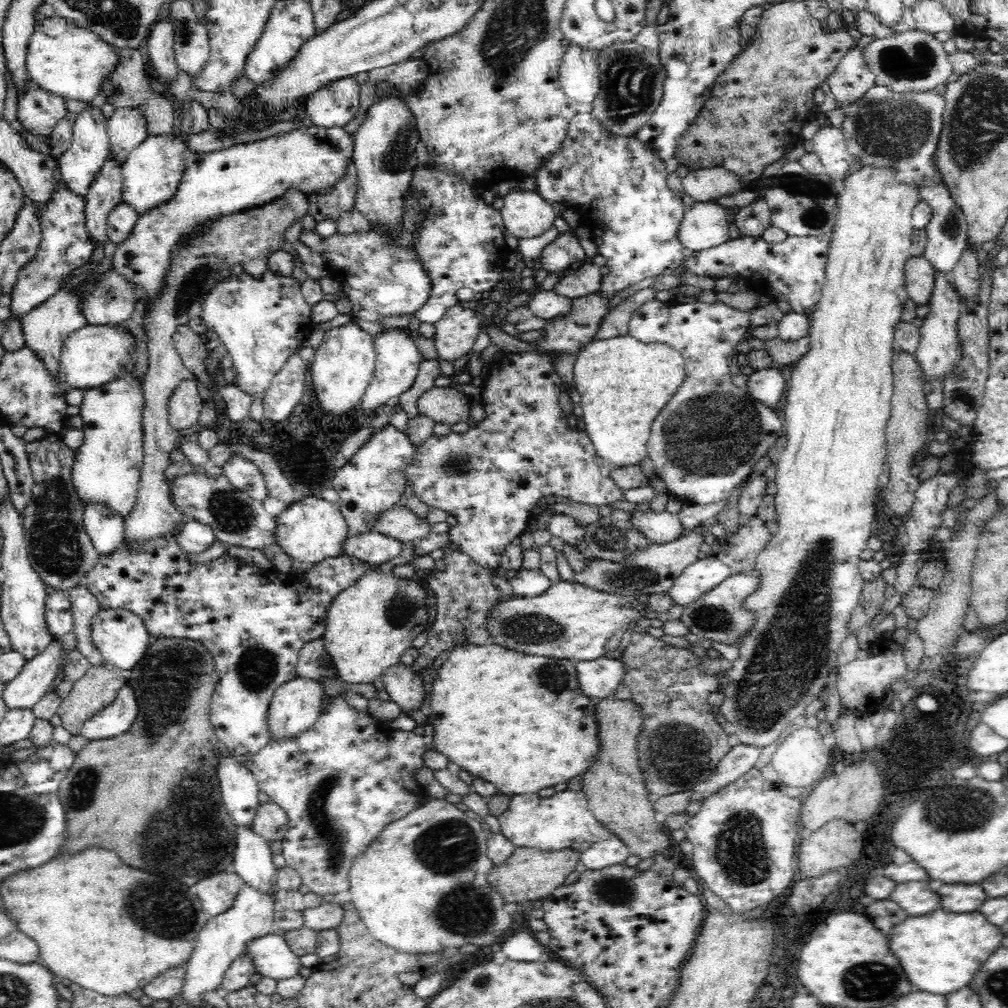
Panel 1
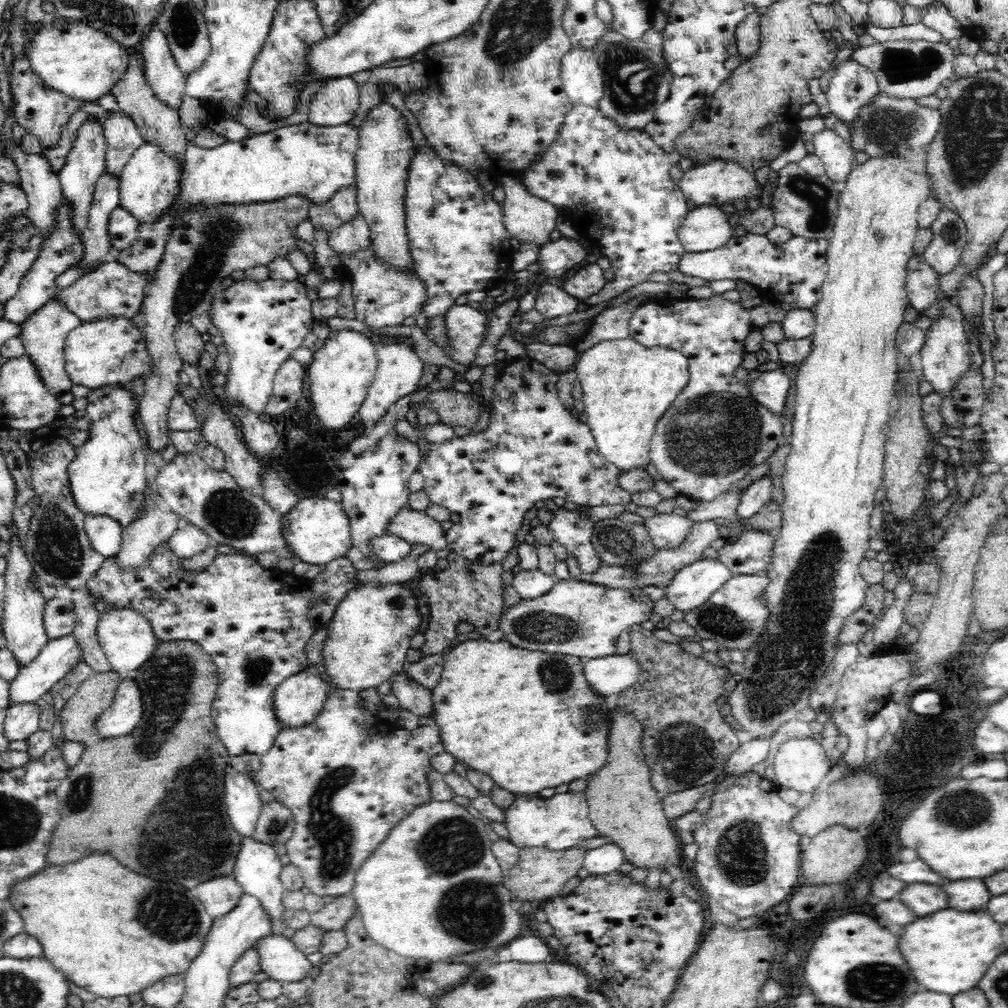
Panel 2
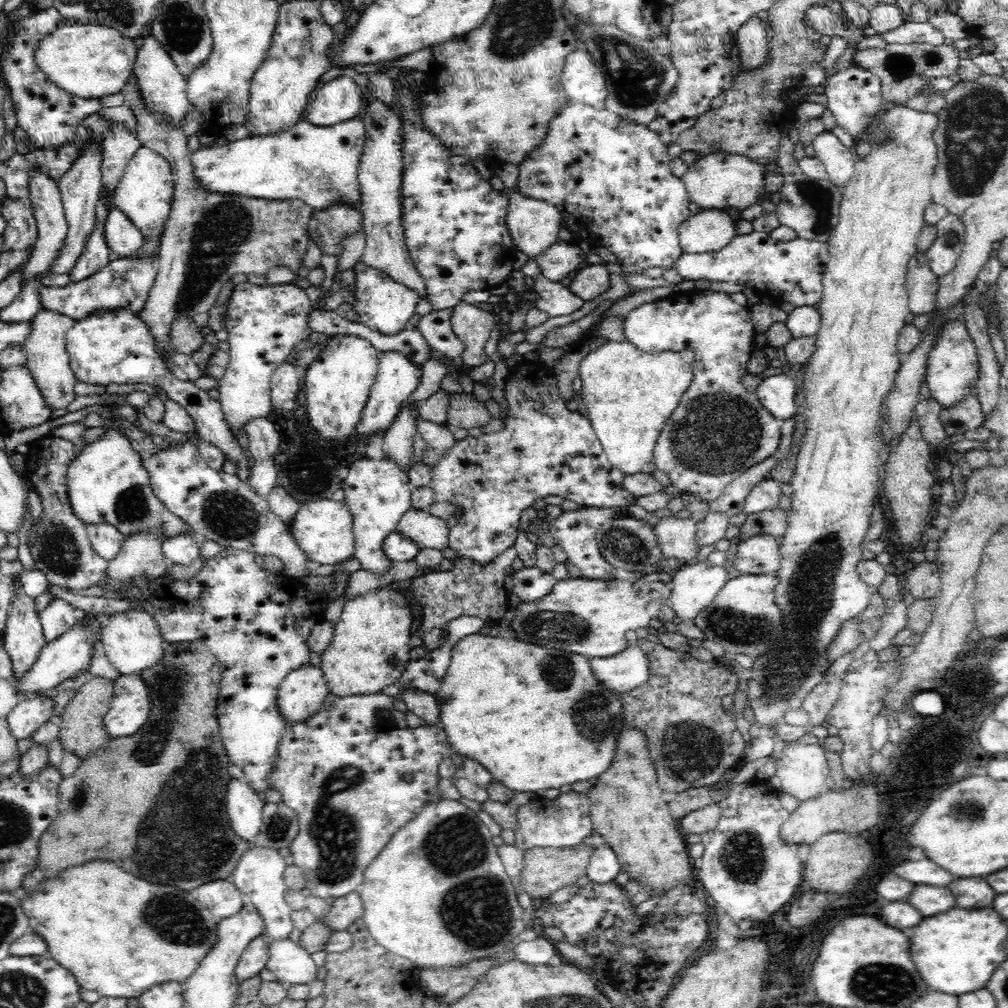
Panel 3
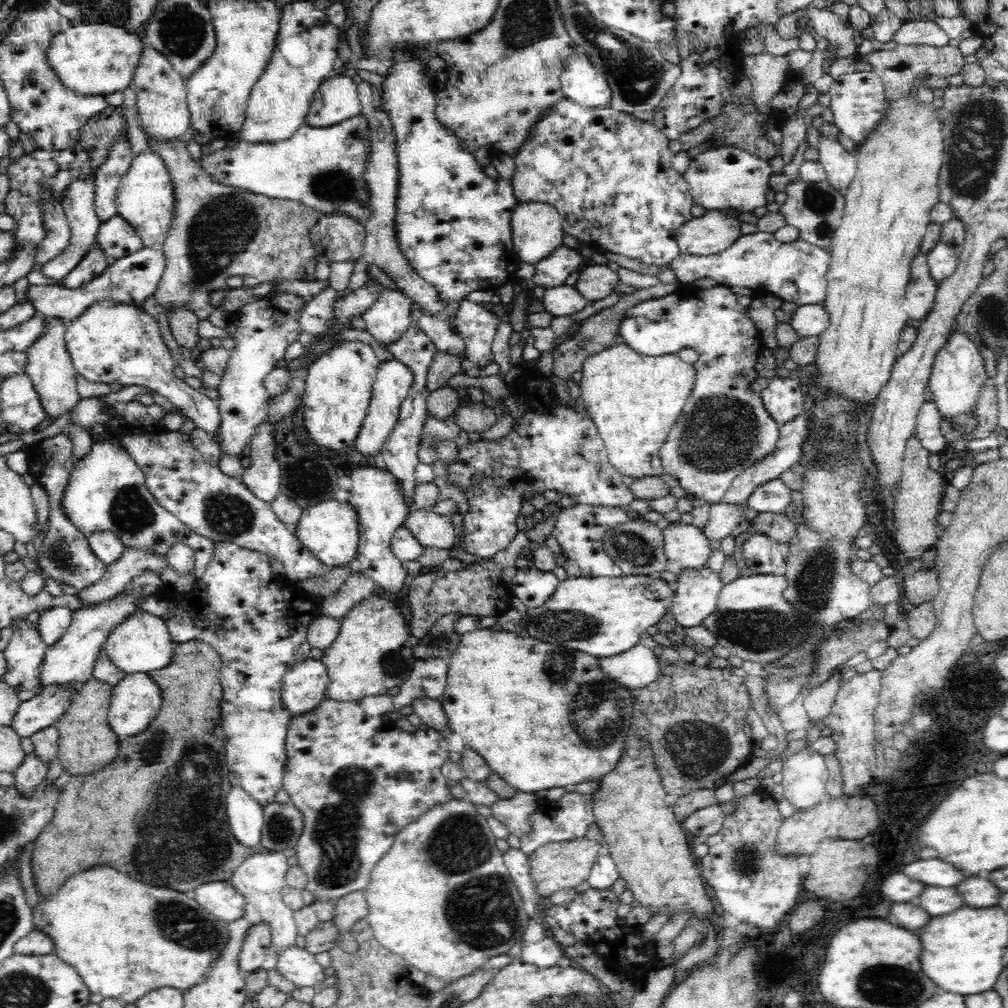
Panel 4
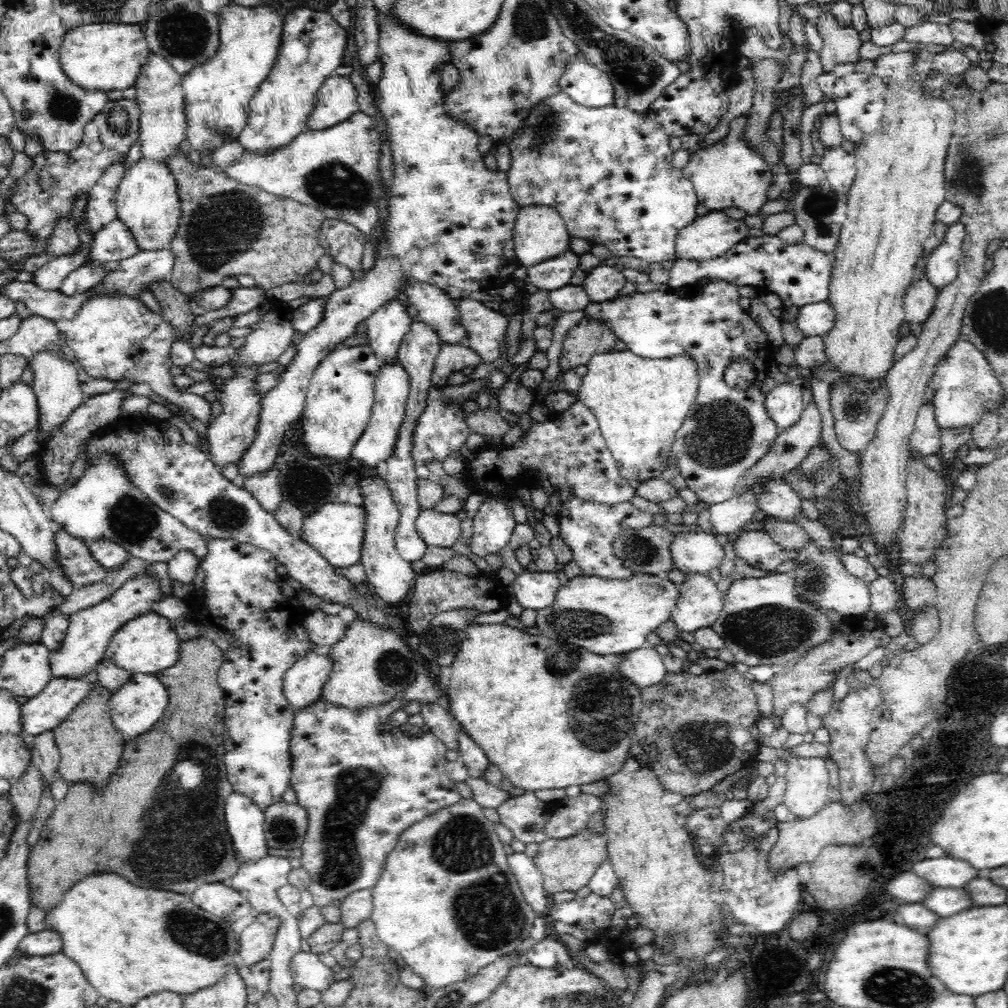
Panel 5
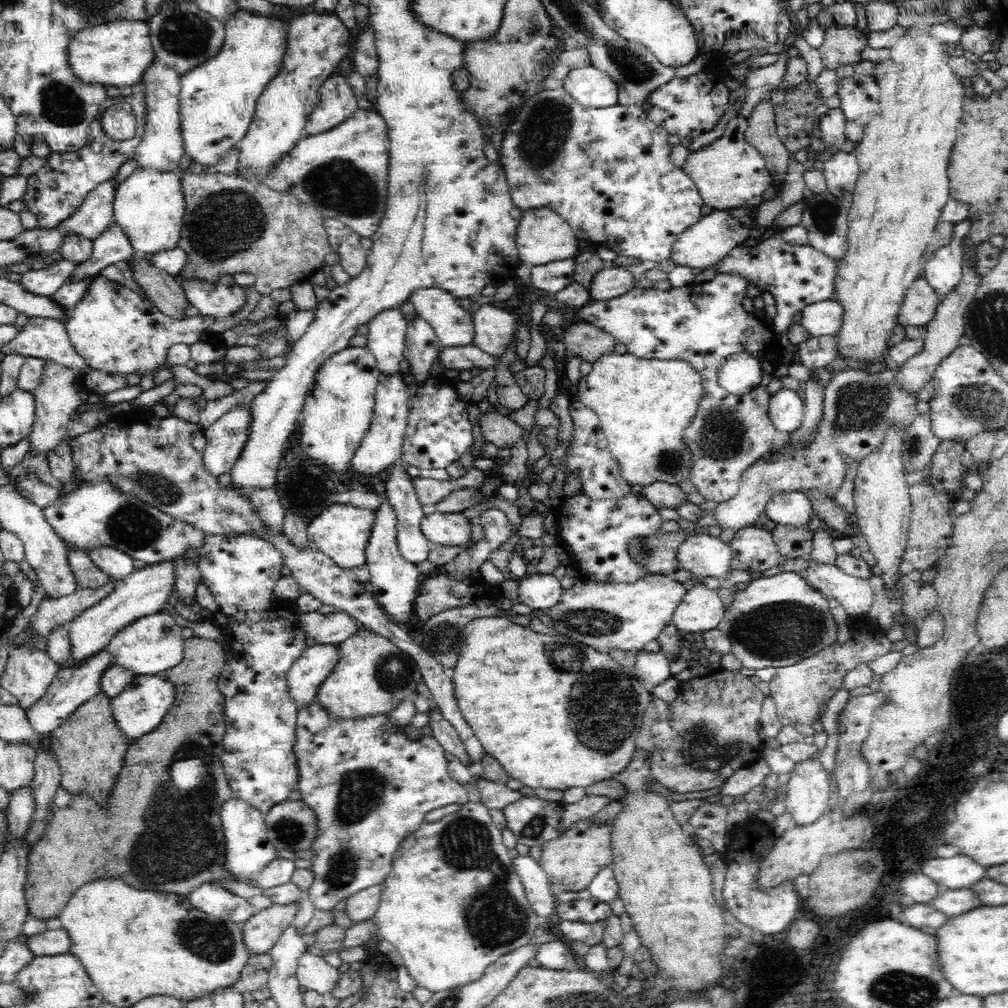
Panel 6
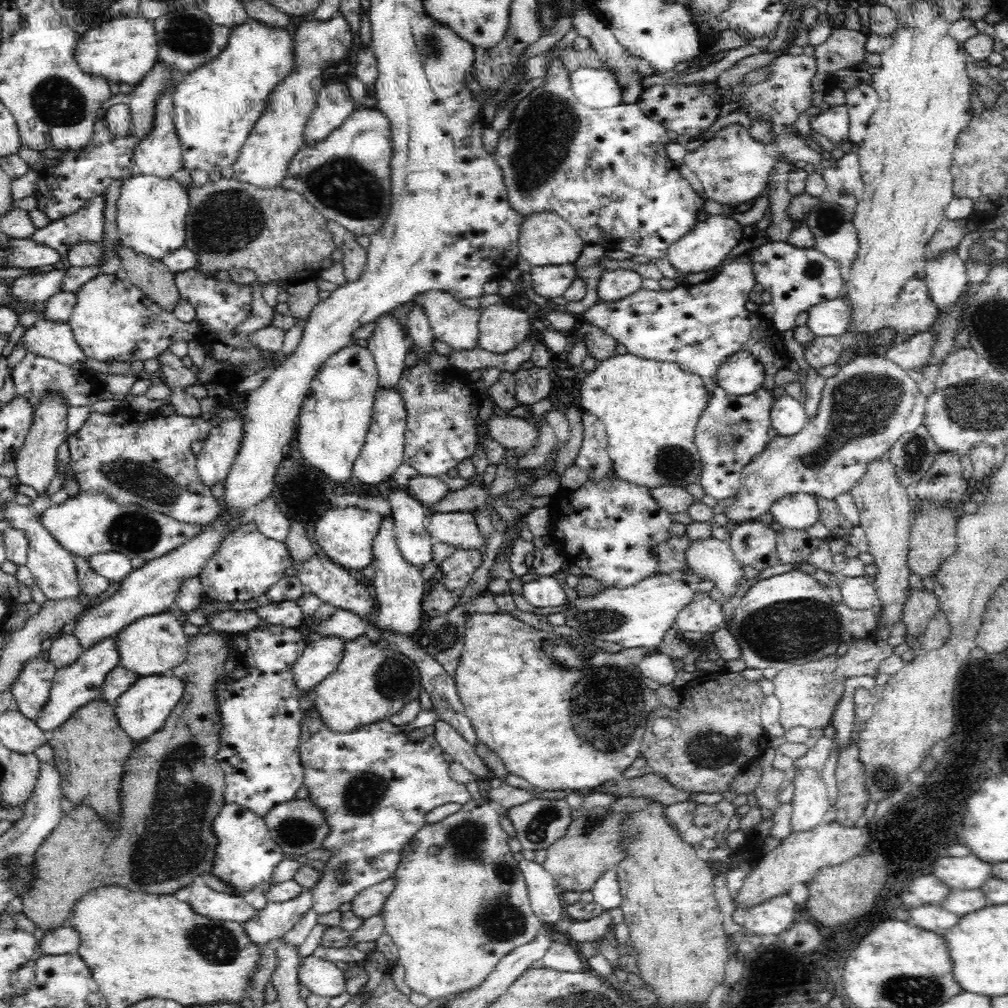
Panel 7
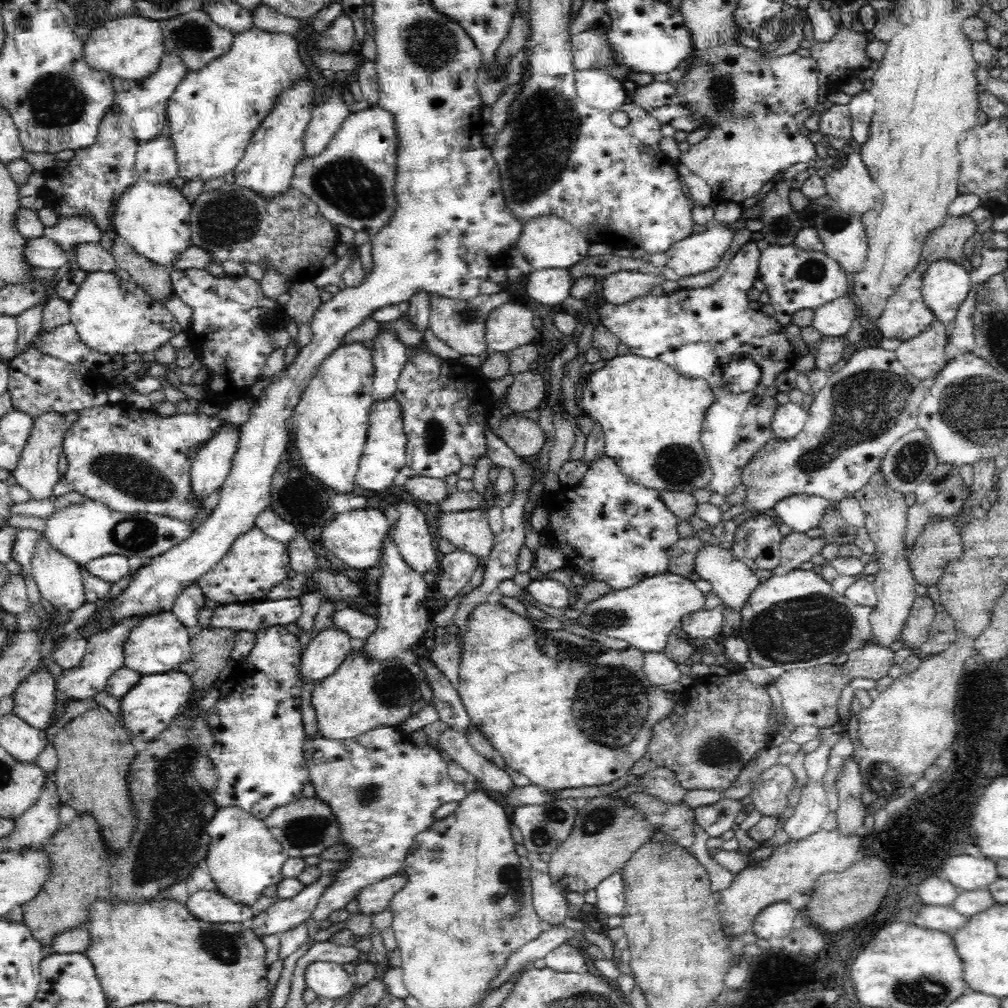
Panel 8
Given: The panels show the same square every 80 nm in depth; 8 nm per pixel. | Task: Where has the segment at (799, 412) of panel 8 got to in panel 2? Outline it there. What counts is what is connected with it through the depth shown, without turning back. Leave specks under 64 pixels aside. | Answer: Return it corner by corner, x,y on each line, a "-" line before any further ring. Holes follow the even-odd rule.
781,367
762,372
759,378
750,382
748,387
752,396
760,404
766,406
778,416
784,414
786,404
788,404
786,402
788,400
788,390
792,388
792,380

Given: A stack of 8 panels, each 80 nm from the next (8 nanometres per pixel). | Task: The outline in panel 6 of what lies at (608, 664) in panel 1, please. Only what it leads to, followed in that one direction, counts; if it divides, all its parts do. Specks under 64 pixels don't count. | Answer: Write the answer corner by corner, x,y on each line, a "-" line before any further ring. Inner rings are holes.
641,649
636,653
635,667
630,671
636,679
641,680
647,690
651,691
654,687
673,677
668,661
662,650
653,653

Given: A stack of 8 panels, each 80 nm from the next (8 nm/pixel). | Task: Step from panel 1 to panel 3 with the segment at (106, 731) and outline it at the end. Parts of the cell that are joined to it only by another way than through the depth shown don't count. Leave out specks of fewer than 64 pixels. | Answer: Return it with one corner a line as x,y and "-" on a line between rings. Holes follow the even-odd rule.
140,674
123,675
116,680
108,712
104,714
104,730
111,738
132,736
150,716
150,688

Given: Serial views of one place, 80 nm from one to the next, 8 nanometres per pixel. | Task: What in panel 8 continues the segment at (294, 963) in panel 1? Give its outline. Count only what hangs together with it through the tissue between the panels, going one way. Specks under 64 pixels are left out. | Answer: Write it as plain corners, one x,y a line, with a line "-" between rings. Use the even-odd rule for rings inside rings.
312,962
303,973
306,986
317,996
337,1001
353,990
351,975
336,962

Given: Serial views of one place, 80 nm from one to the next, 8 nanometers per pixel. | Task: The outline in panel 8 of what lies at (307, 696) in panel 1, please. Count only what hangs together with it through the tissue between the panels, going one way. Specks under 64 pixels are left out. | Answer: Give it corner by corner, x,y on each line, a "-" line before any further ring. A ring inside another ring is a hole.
332,625
321,630
306,648
300,658
301,678
319,683
331,676
352,652
352,637

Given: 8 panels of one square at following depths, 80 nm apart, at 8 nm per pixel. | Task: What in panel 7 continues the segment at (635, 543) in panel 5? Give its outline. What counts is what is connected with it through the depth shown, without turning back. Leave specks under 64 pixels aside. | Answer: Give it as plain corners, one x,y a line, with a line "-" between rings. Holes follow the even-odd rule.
686,535
671,536
669,540
655,547
655,556
659,561
660,573
679,576
689,571
687,551
692,544
693,540

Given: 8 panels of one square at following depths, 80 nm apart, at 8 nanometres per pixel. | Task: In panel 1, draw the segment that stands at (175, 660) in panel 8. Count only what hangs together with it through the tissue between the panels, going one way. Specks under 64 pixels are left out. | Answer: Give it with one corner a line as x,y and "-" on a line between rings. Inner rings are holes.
102,609
92,621
92,645
100,651
105,664
122,672
130,672
142,660
154,638
146,629
140,616
126,609

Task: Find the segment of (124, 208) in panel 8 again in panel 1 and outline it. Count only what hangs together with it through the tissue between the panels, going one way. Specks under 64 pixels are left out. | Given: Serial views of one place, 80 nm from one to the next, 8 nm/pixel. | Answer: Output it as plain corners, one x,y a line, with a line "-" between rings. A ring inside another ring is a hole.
176,134
147,137
128,154
124,164
121,164
123,202
128,203
139,216
142,216
152,208
157,208
174,198
186,170
186,154
187,142
178,138

